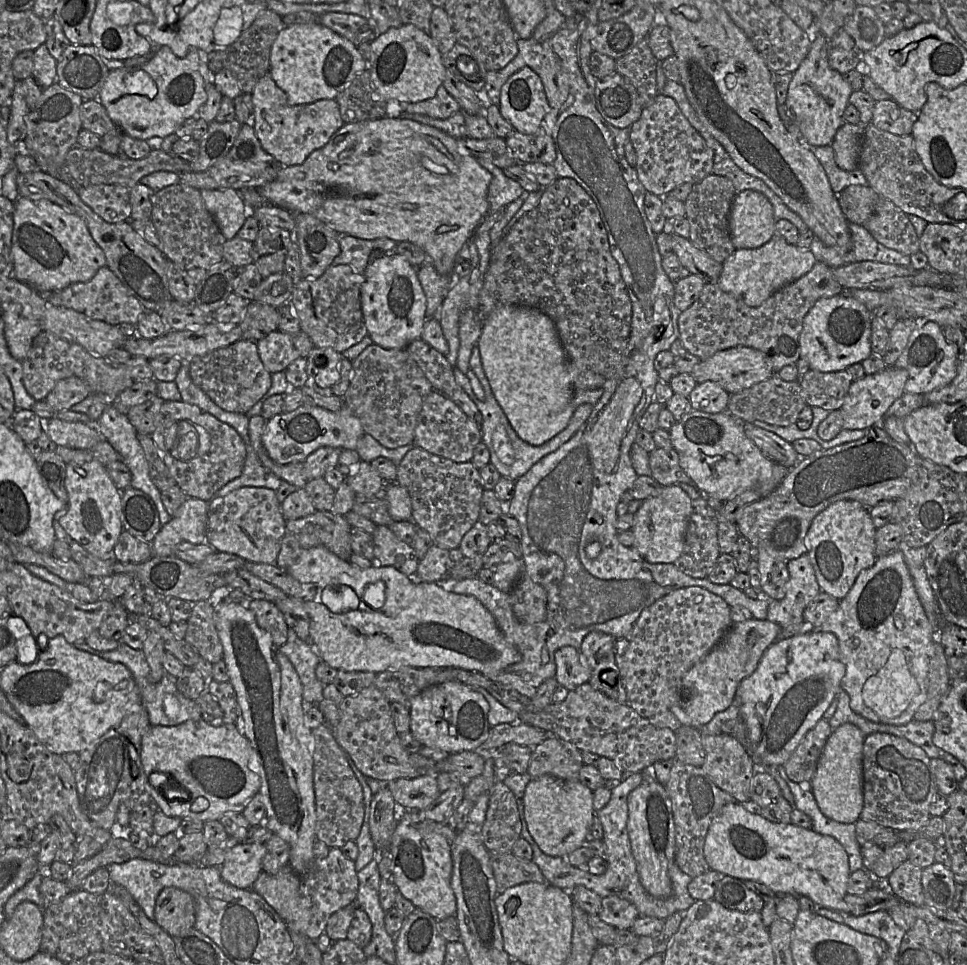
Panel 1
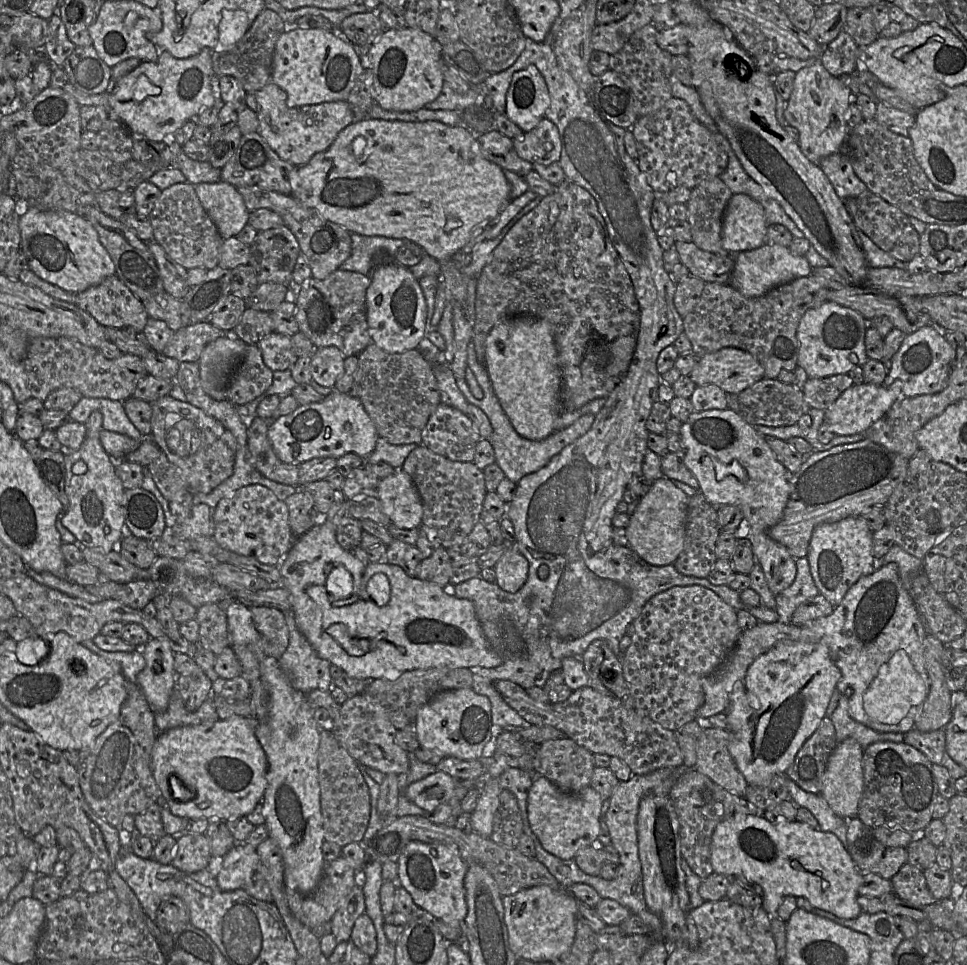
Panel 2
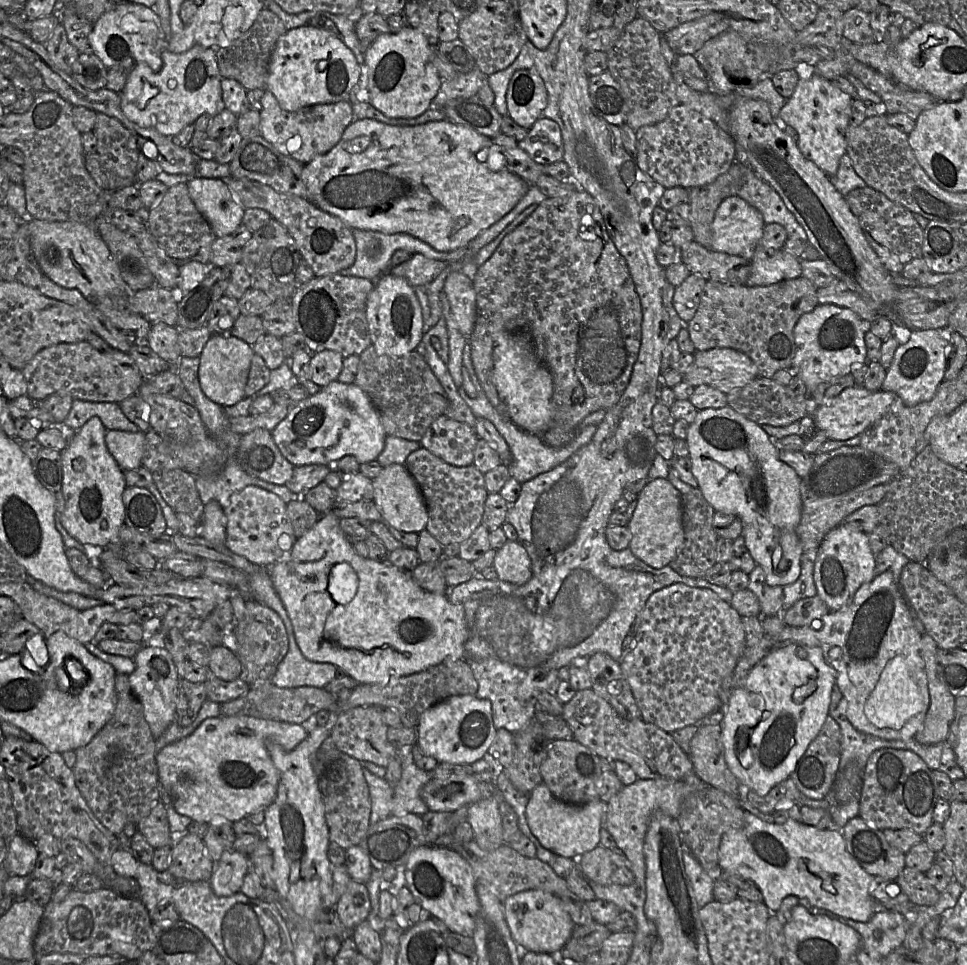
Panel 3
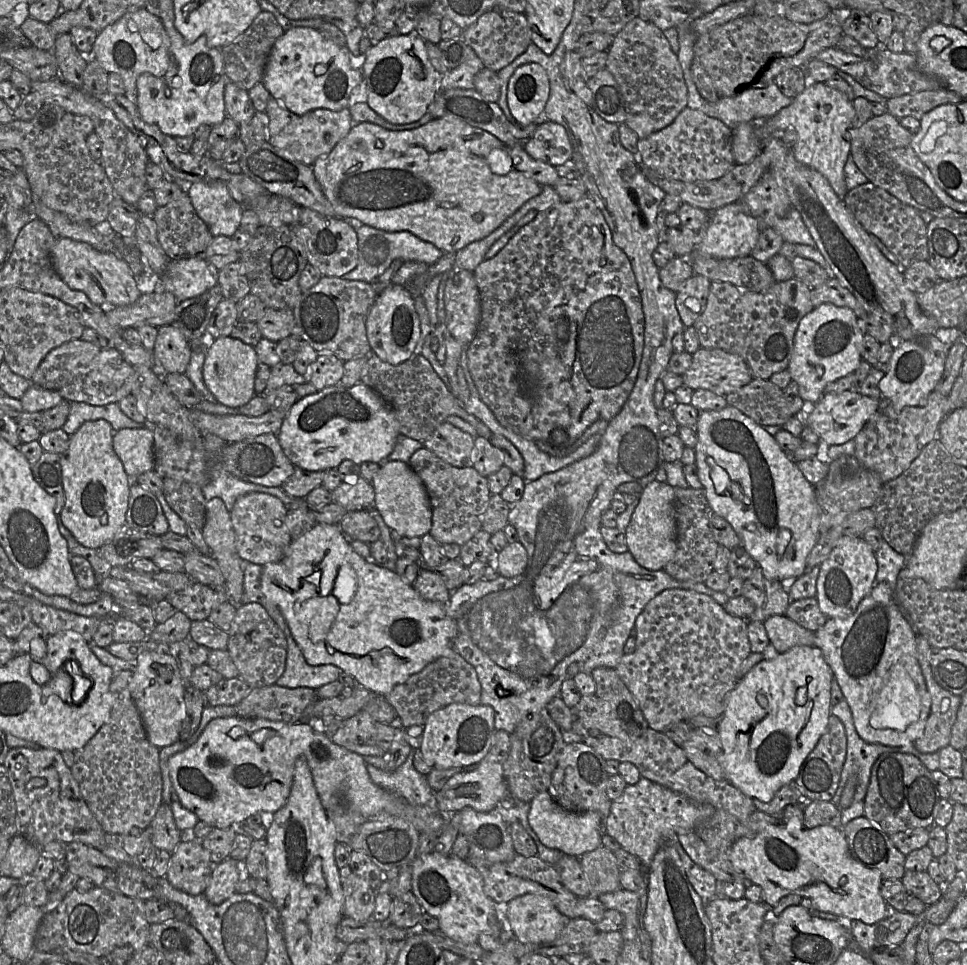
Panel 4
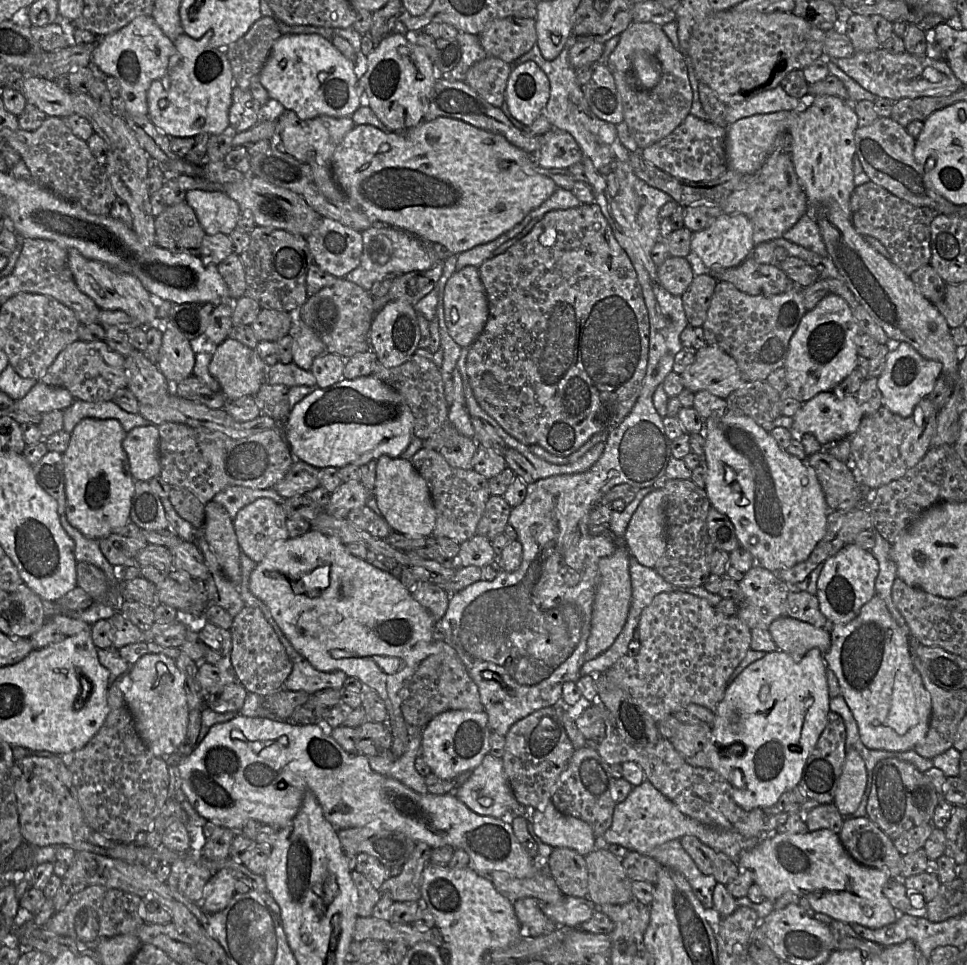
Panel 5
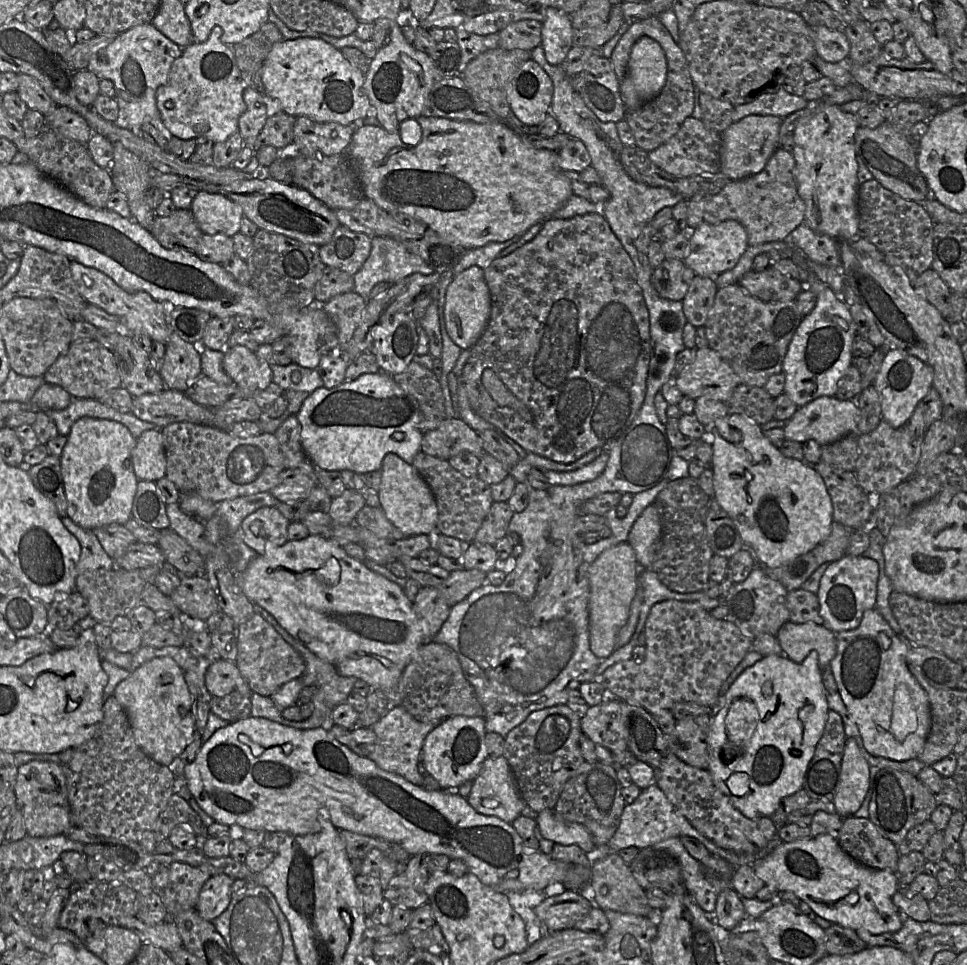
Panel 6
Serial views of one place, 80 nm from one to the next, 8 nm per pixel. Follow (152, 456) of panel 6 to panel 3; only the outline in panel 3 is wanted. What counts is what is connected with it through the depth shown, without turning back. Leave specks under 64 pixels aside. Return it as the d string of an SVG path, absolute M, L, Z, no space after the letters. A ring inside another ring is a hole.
M107 430L105 442L109 452L123 471L142 466L145 432Z

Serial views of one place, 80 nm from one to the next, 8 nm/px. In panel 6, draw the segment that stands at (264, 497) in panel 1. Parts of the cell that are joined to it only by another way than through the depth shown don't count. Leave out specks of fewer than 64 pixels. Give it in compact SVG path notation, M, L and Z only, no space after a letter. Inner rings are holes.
M262 507L241 523L238 535L257 555L288 541L288 519L276 507Z

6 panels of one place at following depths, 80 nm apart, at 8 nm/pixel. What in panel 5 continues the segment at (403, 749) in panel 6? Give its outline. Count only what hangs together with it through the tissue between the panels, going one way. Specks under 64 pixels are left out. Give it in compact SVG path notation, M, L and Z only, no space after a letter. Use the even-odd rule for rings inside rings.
M408 726L409 743L401 757L395 757L391 749L368 757L371 769L385 777L397 780L419 794L428 794L425 777L415 768L415 760L421 753L421 727Z

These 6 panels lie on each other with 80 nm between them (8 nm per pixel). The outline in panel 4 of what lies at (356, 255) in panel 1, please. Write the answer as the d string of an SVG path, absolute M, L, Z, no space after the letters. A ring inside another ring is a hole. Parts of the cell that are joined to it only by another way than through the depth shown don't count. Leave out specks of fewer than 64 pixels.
M348 220L357 233L358 238L358 264L350 272L342 276L346 280L372 283L382 275L393 260L423 262L428 265L436 263L444 254L432 243L423 241L409 231L387 232L362 224L357 220Z

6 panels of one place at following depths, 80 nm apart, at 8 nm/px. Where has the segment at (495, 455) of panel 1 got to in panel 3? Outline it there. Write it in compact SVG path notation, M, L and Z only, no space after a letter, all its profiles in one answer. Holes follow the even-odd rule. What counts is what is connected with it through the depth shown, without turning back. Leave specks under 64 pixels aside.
M470 341L464 346L463 350L463 366L468 370L469 376L471 378L472 383L475 385L478 396L475 398L471 398L464 390L463 386L459 388L459 394L468 404L470 409L476 418L485 418L491 421L498 432L503 436L505 441L507 442L511 454L512 461L508 466L510 475L512 478L516 479L518 482L523 484L524 482L536 477L537 475L550 471L561 463L565 462L571 455L573 455L577 450L581 447L588 444L597 431L597 426L589 425L585 427L582 432L576 437L571 443L564 447L550 447L545 445L542 442L541 435L535 435L529 433L527 431L522 430L517 425L515 425L508 417L502 416L495 407L490 403L488 398L486 397L481 384L476 376L472 358L471 358L471 345Z

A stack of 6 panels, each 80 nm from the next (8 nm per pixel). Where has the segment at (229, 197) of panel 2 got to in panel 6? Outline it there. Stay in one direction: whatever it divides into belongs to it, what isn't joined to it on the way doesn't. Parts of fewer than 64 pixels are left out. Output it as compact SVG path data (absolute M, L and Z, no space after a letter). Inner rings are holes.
M197 191L190 208L200 230L207 235L234 236L244 217L241 206L222 194Z

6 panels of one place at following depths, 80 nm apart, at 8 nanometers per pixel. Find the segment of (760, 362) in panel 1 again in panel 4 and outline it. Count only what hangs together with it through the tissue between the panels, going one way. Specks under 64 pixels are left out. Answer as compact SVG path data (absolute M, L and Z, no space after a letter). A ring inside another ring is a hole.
M702 347L692 354L692 364L682 378L693 390L706 389L719 396L736 392L753 380L751 370L739 355Z

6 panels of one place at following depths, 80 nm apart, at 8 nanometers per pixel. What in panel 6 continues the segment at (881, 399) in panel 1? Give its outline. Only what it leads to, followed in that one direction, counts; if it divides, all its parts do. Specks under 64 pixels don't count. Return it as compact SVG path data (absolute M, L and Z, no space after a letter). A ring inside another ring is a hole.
M822 396L803 407L799 407L793 417L783 428L786 440L792 440L801 444L815 440L821 446L833 444L843 437L857 433L860 422L860 409L855 400L839 400L838 398Z

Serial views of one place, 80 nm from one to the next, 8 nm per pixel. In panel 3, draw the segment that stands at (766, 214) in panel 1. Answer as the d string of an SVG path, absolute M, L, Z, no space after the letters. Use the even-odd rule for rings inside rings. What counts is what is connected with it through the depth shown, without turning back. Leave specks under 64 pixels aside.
M737 195L725 198L712 223L711 250L750 258L764 227L761 213L747 201Z

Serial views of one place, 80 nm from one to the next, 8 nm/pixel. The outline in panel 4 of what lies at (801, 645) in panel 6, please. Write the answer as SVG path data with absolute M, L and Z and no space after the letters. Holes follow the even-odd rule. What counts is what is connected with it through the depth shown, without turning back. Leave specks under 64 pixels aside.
M773 615L764 622L771 645L783 653L795 646L814 646L814 632L803 628L785 615Z

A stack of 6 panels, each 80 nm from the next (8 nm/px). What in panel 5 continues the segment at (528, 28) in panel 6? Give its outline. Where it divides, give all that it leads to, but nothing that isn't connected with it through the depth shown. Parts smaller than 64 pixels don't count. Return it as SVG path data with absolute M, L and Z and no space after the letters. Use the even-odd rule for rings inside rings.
M496 19L491 21L478 37L488 56L514 64L537 44L535 19Z

